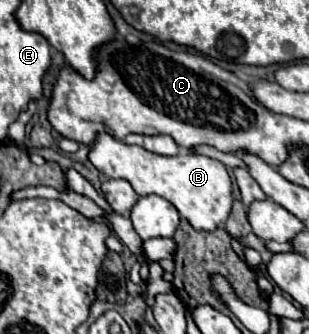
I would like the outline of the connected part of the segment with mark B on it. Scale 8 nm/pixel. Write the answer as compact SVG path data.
M98 133L94 143L90 145L88 159L92 165L108 177L126 179L138 195L160 195L168 199L178 213L190 221L194 229L214 231L220 227L232 209L232 181L226 167L220 161L202 155L180 153L174 157L164 157L146 151L138 145L128 145L118 141L108 133Z

